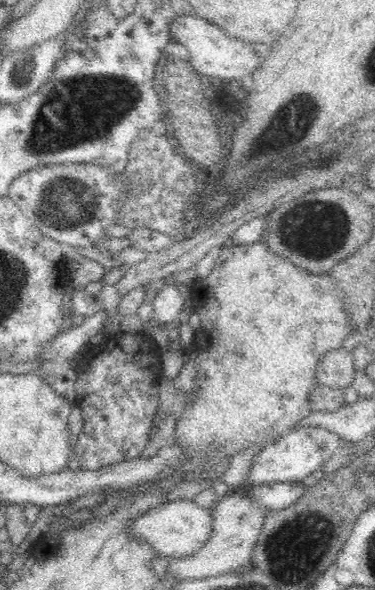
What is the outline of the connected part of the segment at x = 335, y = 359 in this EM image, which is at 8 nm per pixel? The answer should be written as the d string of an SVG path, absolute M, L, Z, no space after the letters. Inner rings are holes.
M342 347L325 353L315 369L315 374L317 381L329 387L345 389L352 386L356 370L357 365L352 352Z

